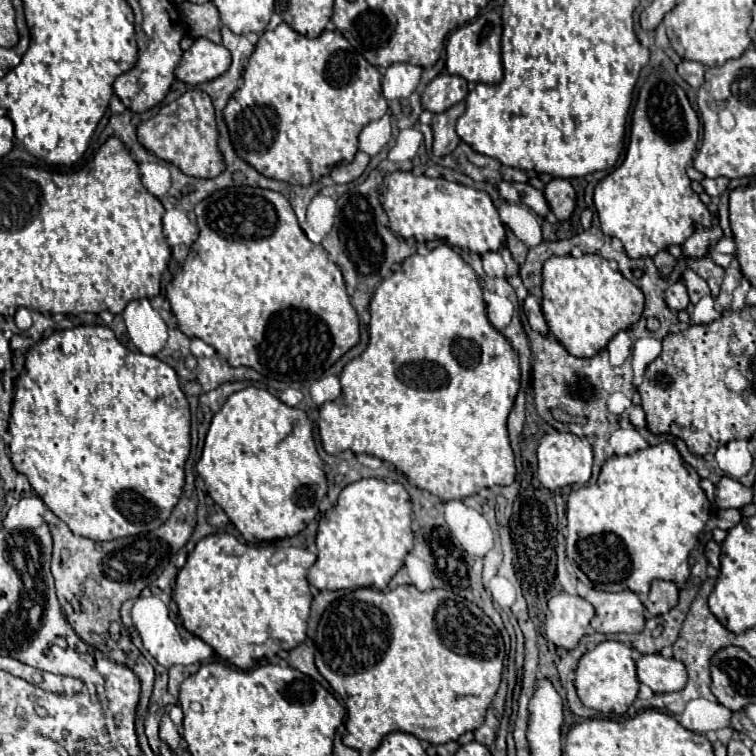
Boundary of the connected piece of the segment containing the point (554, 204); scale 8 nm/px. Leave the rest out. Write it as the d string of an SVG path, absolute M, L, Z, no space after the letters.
M553 179L551 183L547 183L543 193L545 193L545 199L549 201L551 211L559 221L567 221L573 215L577 195L573 185L567 179Z

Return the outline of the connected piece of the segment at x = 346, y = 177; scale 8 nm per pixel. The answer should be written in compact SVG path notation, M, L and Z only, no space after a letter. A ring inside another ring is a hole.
M359 151L355 155L355 159L347 165L337 165L333 171L331 171L331 177L337 181L337 183L349 183L349 181L355 181L357 177L363 175L363 171L367 169L371 157L367 157L367 153Z

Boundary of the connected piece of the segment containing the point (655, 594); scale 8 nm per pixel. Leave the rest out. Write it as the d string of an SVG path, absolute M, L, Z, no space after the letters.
M655 579L651 583L651 591L645 599L645 607L651 615L663 615L669 613L679 601L679 589L675 583L671 581L663 581L663 579Z

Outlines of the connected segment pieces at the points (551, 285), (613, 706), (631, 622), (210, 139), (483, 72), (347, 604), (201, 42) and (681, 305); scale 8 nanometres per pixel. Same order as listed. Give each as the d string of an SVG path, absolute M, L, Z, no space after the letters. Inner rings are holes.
M599 255L549 257L543 265L543 315L549 331L575 357L595 357L623 329L639 321L643 291Z
M603 641L591 651L587 651L575 671L575 687L581 703L601 713L623 715L637 697L639 679L633 661L633 649L619 641Z
M591 589L587 601L595 607L591 627L597 633L639 633L645 627L645 607L629 589L621 593Z
M187 91L169 105L163 105L155 117L137 127L139 143L179 167L191 177L217 177L223 171L223 159L217 149L217 125L211 97L203 91Z
M485 11L475 21L459 27L451 33L447 41L447 71L451 75L459 75L467 81L481 81L495 85L503 79L503 65L501 65L501 17L497 11Z
M413 549L405 558L404 565L392 578L386 589L383 591L377 591L372 588L358 588L354 591L345 593L341 599L333 601L321 621L319 621L319 627L317 627L317 637L315 637L315 645L317 645L317 655L315 655L315 665L319 669L319 673L327 679L327 683L335 689L335 693L339 693L339 697L343 699L345 707L347 707L347 735L343 737L343 743L347 747L353 747L353 749L359 749L359 751L375 751L381 743L381 739L393 731L405 731L405 733L411 733L415 735L417 739L421 741L427 741L427 743L449 743L451 739L457 741L463 733L467 731L475 731L479 729L479 725L483 725L483 717L491 705L491 701L495 699L495 693L499 689L499 683L501 683L501 675L503 675L503 657L505 657L505 645L503 645L503 637L499 633L499 629L495 627L495 623L471 601L459 597L457 593L453 591L447 591L447 589L441 589L441 587L435 587L435 575L431 573L431 581L433 581L433 587L431 589L419 589L413 581L411 581L411 575L409 575L409 567L407 567L407 559L409 557L415 557L417 561L421 561L425 567L427 563L423 559L419 559L417 555L413 555Z
M195 39L191 49L183 53L179 67L175 69L177 79L189 85L199 85L221 77L231 65L231 53L223 45L215 45L209 39Z
M681 281L673 283L667 291L665 291L665 303L671 311L681 311L689 305L689 295L687 295L687 289Z

